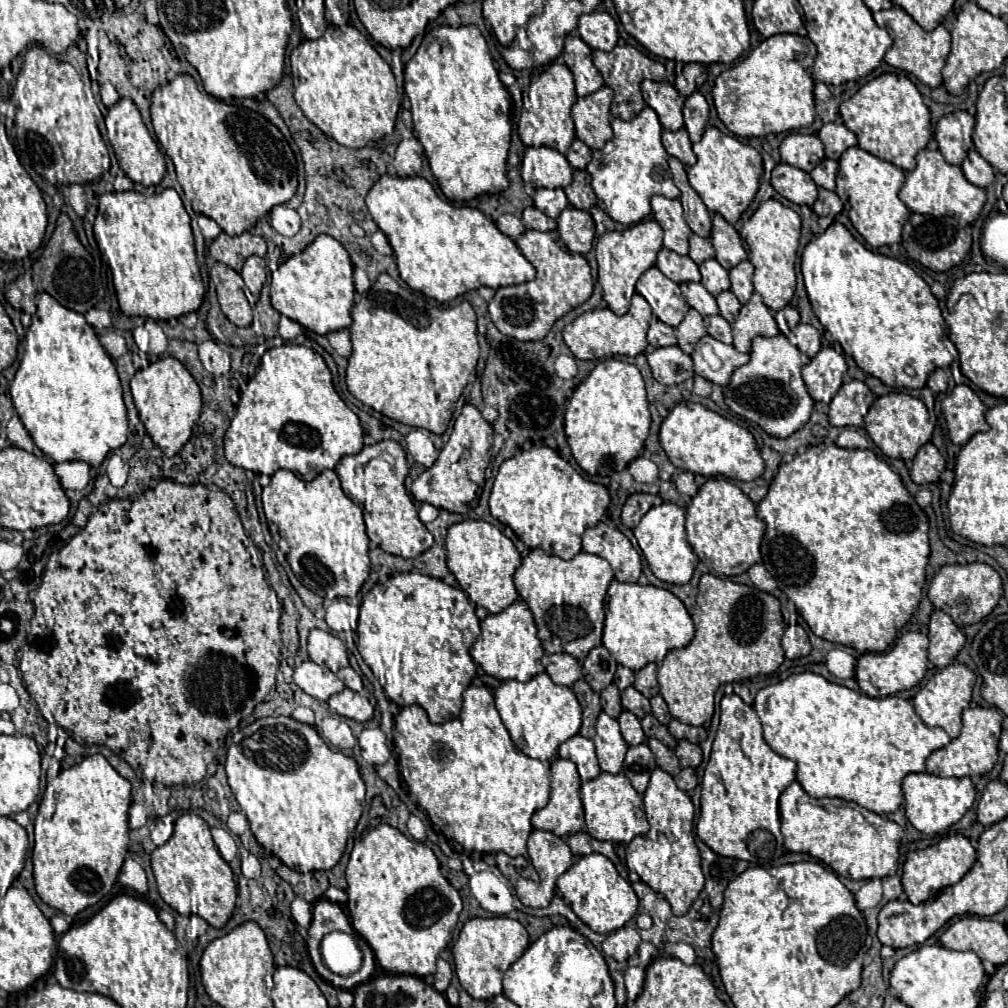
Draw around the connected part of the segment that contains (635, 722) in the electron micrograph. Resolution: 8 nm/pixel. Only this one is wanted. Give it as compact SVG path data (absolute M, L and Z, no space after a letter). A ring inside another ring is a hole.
M623 710L617 720L621 724L621 734L623 734L623 738L625 738L625 742L629 746L635 746L635 744L643 744L645 742L645 734L641 730L641 722L639 722L639 718L635 714Z

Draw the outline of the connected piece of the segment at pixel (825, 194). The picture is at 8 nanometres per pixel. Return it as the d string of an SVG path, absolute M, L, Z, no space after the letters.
M819 188L819 198L817 198L813 210L815 210L817 216L829 216L829 214L835 216L835 214L839 214L843 210L843 204L841 204L841 200L839 200L839 196L835 192Z

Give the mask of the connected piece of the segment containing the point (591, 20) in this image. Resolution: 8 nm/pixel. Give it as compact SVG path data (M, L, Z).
M593 12L579 18L579 36L593 48L593 50L613 50L619 32L615 20L607 12Z

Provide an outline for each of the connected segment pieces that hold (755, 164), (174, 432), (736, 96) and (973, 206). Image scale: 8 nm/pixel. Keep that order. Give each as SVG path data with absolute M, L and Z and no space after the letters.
M713 126L705 128L701 142L693 144L693 150L697 156L697 164L687 170L689 184L701 196L709 212L721 214L731 224L737 222L757 194L759 180L763 174L761 154L753 146L743 144L733 136L727 136Z
M161 358L135 372L131 378L131 392L139 418L151 440L163 450L165 456L175 456L191 438L201 414L201 390L193 376L177 358Z
M777 34L763 40L743 62L721 72L713 86L713 102L723 124L747 138L811 126L815 120L811 46L807 36Z
M921 150L917 154L915 170L907 172L907 180L899 192L899 198L911 212L929 216L953 216L961 226L973 224L987 200L985 190L971 184L959 166L949 164L939 150Z

